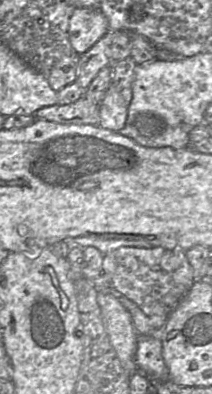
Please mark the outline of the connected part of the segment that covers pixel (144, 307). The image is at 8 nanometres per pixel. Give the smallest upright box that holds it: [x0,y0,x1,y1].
[103,247,195,330]

